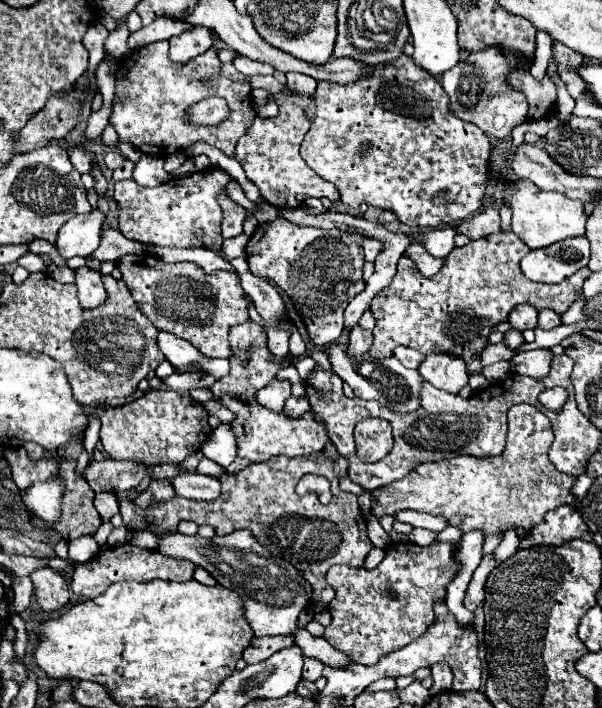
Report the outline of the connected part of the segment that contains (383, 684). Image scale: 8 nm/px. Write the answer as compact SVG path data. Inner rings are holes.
M381 678L381 680L375 680L375 682L371 682L367 688L365 688L365 692L377 692L377 690L389 690L389 688L395 688L395 678Z

